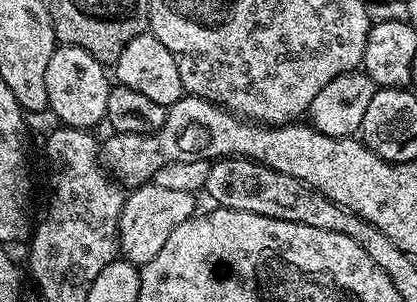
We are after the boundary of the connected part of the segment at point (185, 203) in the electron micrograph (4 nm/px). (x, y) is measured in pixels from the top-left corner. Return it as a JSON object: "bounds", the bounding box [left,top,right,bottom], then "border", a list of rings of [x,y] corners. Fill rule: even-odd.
{"bounds":[118,181,195,265],"border":[[[153,181],[133,188],[126,196],[118,222],[118,249],[121,258],[135,265],[152,261],[152,257],[164,249],[164,241],[168,241],[172,229],[195,214],[194,199],[191,192],[164,189],[164,185],[156,185]]]}

